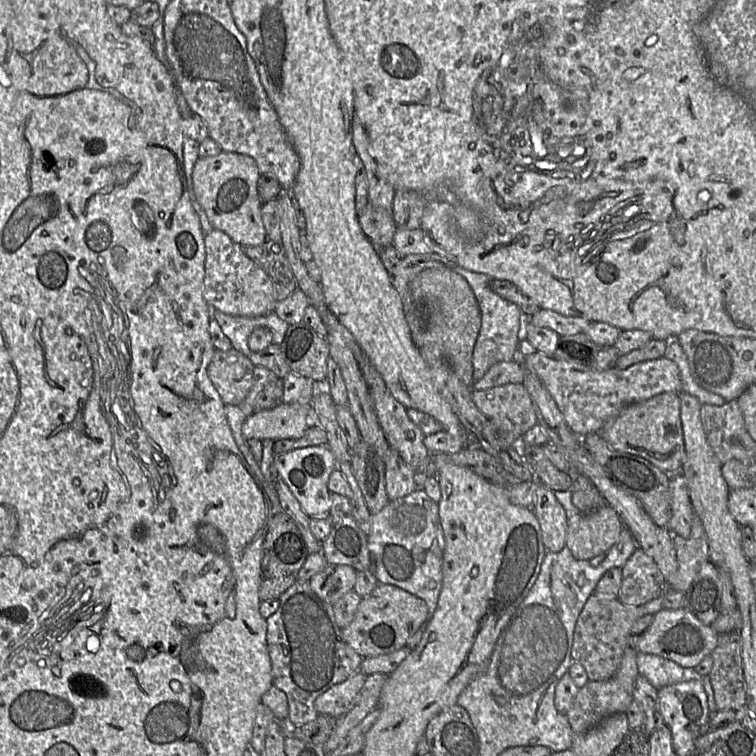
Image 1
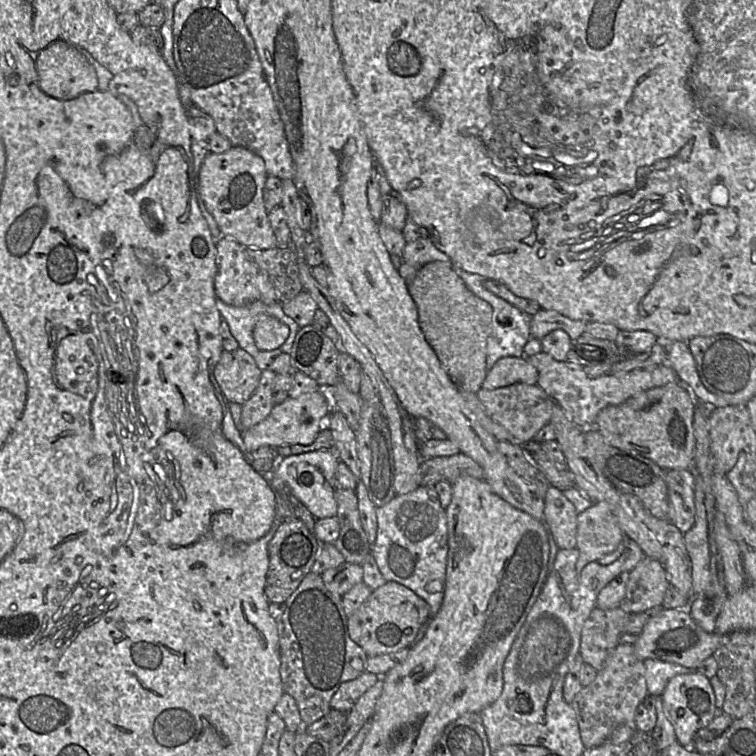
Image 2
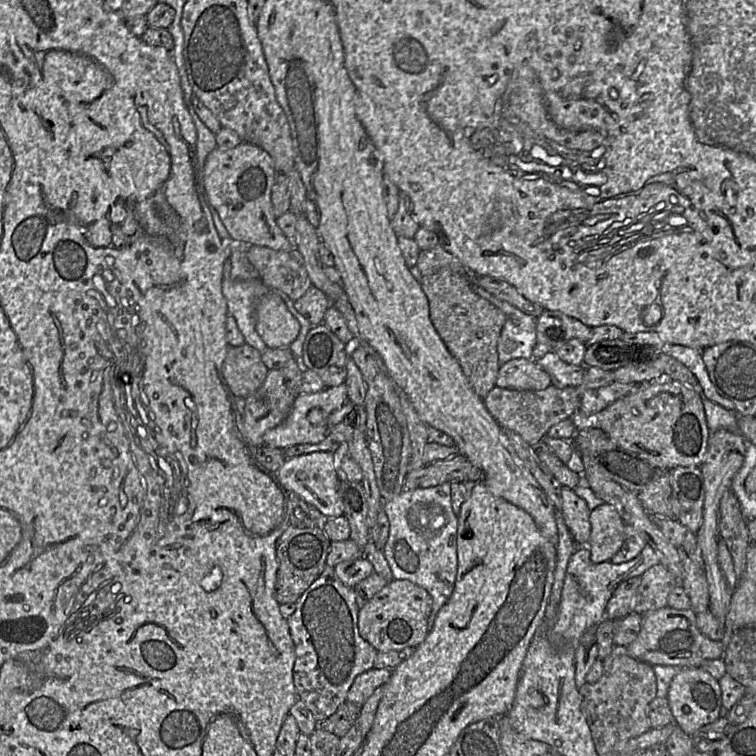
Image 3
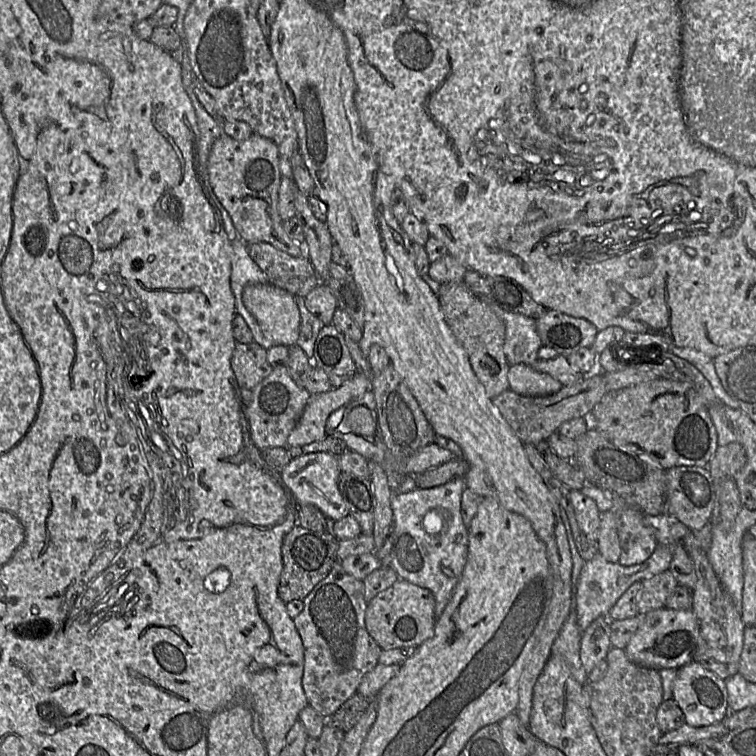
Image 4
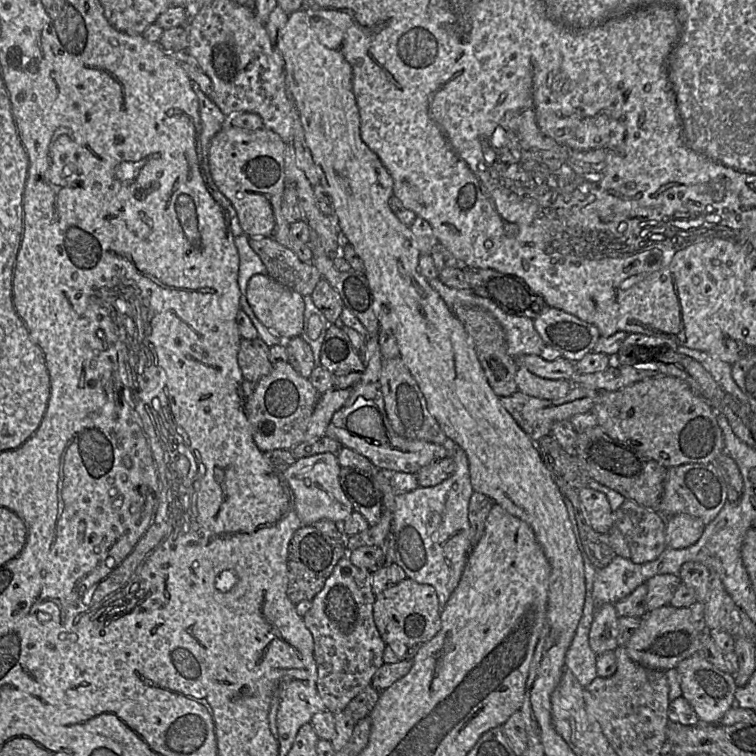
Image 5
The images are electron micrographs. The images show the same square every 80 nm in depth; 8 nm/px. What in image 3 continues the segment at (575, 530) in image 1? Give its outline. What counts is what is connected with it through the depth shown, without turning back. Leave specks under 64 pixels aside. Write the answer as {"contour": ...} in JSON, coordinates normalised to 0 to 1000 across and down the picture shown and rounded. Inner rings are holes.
{"contour":[[[795,667],[780,676],[782,705],[775,720],[784,745],[807,743],[820,728],[825,712],[825,690],[813,672]]]}

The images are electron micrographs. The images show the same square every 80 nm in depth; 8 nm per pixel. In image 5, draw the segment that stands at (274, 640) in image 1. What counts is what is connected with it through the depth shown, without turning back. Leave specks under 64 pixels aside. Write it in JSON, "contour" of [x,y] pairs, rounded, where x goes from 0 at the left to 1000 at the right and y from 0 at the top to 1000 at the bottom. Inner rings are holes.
{"contour":[[[460,735],[452,737],[401,815],[415,849],[419,914],[431,939],[440,944],[454,940],[470,921],[487,909],[497,888],[508,878],[511,852],[493,819],[496,792],[492,757],[468,749]]]}

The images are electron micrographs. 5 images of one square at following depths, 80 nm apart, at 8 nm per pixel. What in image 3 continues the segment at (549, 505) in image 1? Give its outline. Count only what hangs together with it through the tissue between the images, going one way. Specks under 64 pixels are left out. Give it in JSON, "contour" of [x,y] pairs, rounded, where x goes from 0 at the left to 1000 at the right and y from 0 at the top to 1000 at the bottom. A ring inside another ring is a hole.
{"contour":[[[743,643],[742,673],[738,676],[751,698],[759,717],[774,722],[782,705],[779,689],[780,673],[772,660],[763,656],[757,647]]]}

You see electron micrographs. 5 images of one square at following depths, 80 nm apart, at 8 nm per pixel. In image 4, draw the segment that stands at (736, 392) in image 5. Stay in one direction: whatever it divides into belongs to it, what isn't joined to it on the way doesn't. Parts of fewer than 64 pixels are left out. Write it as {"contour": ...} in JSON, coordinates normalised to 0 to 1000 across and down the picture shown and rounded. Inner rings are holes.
{"contour":[[[888,458],[886,466],[917,481],[938,504],[946,522],[958,536],[968,541],[978,541],[976,533],[971,530],[956,513],[947,493],[943,474],[927,464],[910,459]]]}

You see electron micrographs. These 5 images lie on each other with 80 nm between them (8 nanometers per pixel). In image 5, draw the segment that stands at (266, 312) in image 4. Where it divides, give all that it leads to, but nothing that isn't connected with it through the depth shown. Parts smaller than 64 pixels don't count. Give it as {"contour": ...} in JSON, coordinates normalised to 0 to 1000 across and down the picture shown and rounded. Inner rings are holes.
{"contour":[[[337,364],[328,374],[325,394],[341,423],[377,451],[399,440],[403,401],[398,389],[365,373],[354,364]]]}

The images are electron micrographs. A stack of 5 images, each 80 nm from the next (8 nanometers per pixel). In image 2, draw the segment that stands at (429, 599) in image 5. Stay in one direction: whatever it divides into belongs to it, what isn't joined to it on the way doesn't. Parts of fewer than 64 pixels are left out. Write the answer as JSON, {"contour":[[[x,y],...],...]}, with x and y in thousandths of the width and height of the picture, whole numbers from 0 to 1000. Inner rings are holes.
{"contour":[[[511,770],[492,782],[478,802],[460,816],[460,837],[487,869],[516,865],[542,857],[560,824],[567,816],[567,800],[541,778]]]}

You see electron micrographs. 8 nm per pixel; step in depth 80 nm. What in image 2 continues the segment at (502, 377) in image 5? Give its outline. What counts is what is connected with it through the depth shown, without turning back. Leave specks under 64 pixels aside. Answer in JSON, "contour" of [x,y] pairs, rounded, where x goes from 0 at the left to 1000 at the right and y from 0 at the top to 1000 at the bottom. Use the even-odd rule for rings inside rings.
{"contour":[[[569,347],[540,372],[540,385],[552,410],[556,434],[578,468],[587,489],[608,516],[631,520],[646,487],[644,448],[649,440],[651,405],[630,392],[602,360],[597,348]]]}

